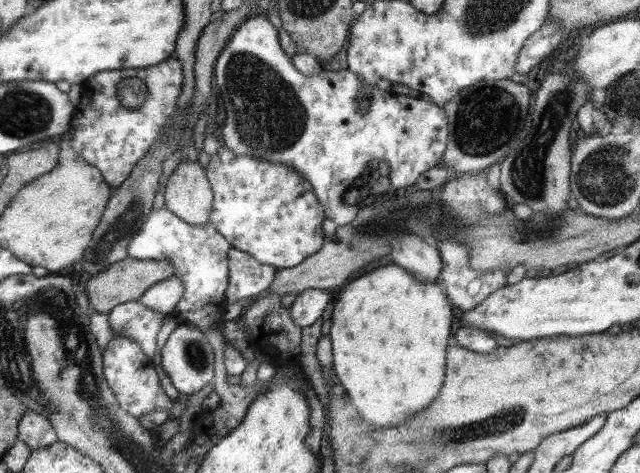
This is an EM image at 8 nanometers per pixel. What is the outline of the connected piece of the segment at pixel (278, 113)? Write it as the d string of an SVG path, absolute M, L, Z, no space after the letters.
M266 16L246 17L237 25L214 61L214 84L220 92L225 114L220 140L222 146L228 147L235 156L289 166L298 172L314 188L326 217L337 227L348 225L357 216L358 209L344 205L342 196L353 187L354 180L367 173L371 160L382 160L388 164L390 186L394 191L415 184L422 172L441 164L447 137L450 136L443 107L390 89L383 91L375 85L366 90L364 95L368 97L368 106L366 110L360 110L357 100L360 89L364 89L364 82L354 71L321 69L316 74L304 75L294 67L290 57L282 54L276 30L270 26Z

